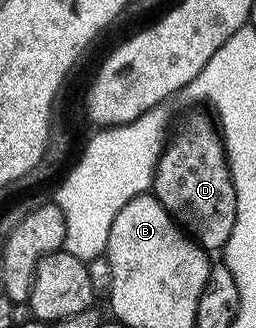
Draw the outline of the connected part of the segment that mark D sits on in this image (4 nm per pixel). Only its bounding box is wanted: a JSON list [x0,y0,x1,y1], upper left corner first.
[151,115,237,252]

